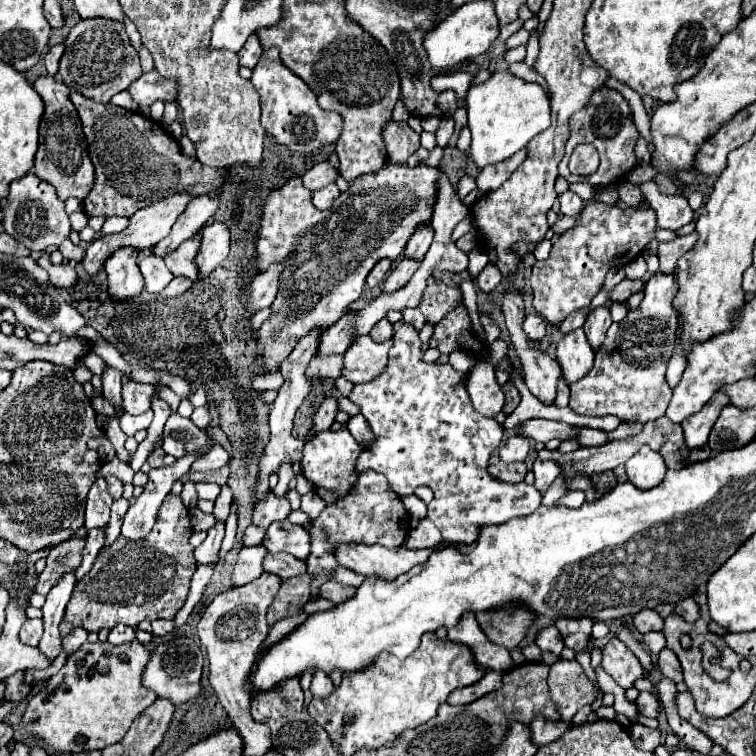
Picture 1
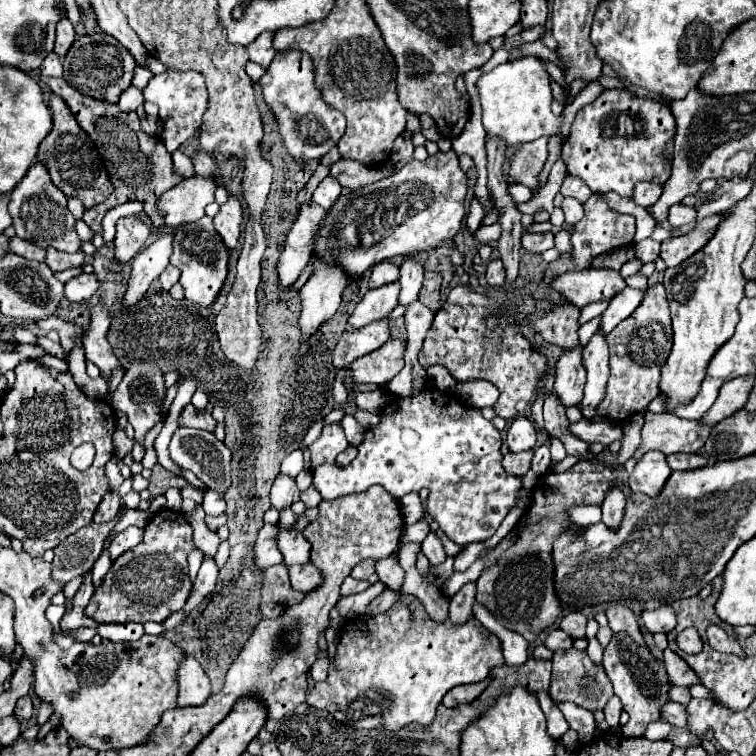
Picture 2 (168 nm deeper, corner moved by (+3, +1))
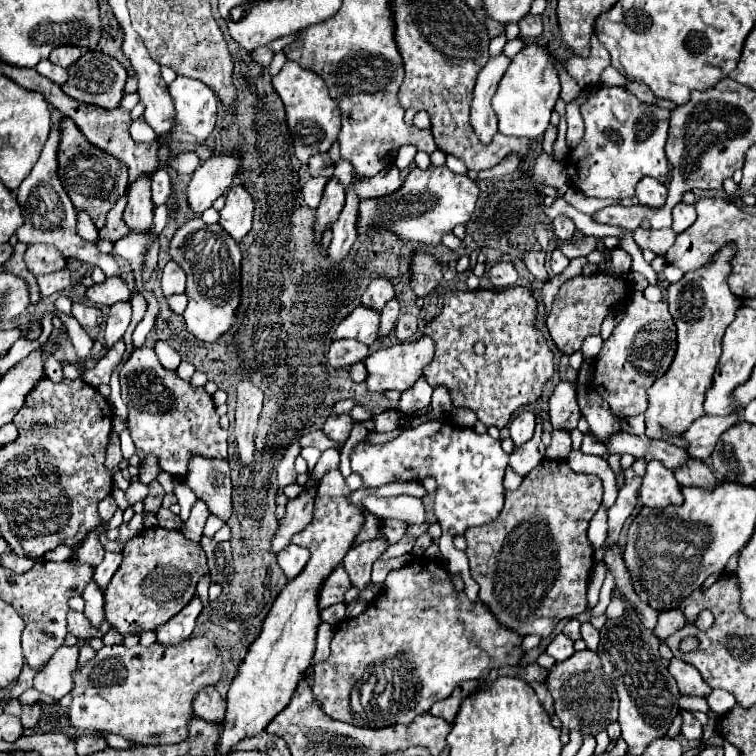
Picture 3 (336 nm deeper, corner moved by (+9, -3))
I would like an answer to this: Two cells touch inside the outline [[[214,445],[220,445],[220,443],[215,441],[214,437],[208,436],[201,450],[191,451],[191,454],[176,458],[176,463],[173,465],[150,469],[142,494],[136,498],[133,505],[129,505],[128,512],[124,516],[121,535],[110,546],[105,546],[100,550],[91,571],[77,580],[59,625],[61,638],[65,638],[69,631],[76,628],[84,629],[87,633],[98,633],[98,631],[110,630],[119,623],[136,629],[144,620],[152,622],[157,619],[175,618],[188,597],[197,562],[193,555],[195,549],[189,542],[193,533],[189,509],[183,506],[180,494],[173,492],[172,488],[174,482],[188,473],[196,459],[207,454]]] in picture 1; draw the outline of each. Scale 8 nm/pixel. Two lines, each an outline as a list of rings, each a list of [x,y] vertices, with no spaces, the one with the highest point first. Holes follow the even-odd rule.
[[[208,436],[205,446],[203,446],[201,450],[191,451],[191,454],[185,454],[183,457],[176,458],[176,463],[173,465],[150,469],[150,473],[147,475],[148,481],[146,482],[146,485],[144,485],[142,494],[136,498],[133,505],[129,505],[128,512],[124,516],[121,535],[125,539],[129,539],[130,541],[141,541],[141,539],[144,539],[149,535],[150,531],[152,531],[152,528],[154,527],[157,513],[162,502],[164,502],[165,497],[171,493],[174,482],[180,480],[182,476],[186,475],[196,459],[207,454],[214,445],[220,445],[220,443],[215,441],[214,437]]]
[[[171,491],[162,502],[154,527],[146,538],[141,541],[130,541],[119,535],[114,543],[102,548],[97,559],[94,560],[91,571],[75,584],[59,625],[61,638],[65,638],[69,631],[76,628],[84,629],[87,633],[98,633],[98,631],[110,630],[119,623],[136,629],[144,620],[152,622],[157,619],[174,619],[178,610],[184,606],[192,575],[197,568],[193,555],[195,549],[189,542],[193,533],[190,519],[189,509],[183,506],[180,494]]]

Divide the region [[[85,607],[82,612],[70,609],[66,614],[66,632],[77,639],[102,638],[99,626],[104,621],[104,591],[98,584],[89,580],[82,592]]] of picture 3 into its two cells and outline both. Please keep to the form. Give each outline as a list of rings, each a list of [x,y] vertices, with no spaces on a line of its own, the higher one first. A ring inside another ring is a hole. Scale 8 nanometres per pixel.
[[[89,580],[83,589],[82,597],[85,599],[85,610],[82,614],[92,628],[99,629],[104,621],[104,591],[95,581]]]
[[[70,609],[66,614],[66,632],[70,632],[77,639],[102,638],[100,630],[92,628],[85,615],[82,612],[76,612],[74,609]]]

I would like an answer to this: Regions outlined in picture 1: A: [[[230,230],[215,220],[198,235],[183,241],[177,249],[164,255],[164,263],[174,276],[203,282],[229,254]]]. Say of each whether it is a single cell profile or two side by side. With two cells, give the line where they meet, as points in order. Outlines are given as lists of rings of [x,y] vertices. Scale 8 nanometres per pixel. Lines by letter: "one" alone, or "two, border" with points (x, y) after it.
A: two, border (199, 233), (199, 245), (192, 259), (199, 281)

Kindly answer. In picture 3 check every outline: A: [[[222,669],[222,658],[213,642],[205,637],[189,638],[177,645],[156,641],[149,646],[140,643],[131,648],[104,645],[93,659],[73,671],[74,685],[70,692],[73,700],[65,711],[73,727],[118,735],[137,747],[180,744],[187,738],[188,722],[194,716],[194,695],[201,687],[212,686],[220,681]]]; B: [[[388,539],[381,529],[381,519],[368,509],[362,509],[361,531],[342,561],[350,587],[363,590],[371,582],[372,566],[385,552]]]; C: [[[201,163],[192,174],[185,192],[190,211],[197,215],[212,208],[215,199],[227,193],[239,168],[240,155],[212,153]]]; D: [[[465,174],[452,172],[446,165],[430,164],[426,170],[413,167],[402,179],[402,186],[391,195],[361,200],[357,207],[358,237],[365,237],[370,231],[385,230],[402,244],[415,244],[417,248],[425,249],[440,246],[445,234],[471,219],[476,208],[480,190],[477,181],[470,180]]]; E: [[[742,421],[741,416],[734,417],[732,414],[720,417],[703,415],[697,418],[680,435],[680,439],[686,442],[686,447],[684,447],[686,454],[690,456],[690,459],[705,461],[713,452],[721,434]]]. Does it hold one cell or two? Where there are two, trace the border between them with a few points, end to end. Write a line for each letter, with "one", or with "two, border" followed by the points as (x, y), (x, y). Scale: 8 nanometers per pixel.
A: one
B: two, border (384, 543), (381, 540), (369, 540), (352, 547)
C: one
D: one
E: one

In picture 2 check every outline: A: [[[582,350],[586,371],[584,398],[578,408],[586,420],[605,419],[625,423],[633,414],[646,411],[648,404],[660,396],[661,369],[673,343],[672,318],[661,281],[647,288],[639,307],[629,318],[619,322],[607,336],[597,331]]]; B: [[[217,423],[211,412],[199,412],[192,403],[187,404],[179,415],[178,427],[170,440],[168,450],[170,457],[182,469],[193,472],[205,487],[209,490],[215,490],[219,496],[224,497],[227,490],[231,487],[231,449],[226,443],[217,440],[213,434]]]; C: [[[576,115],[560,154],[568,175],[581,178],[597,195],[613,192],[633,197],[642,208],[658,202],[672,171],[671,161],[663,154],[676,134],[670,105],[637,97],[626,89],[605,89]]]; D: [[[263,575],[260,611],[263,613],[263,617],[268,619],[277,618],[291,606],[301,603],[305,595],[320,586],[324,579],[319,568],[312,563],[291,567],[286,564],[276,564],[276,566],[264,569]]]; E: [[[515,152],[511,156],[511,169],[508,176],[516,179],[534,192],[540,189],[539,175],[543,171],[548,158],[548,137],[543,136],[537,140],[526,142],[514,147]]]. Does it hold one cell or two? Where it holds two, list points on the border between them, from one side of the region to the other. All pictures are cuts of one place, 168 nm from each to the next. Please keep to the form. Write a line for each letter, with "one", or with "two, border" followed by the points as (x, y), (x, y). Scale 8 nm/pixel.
A: two, border (605, 337), (609, 353), (609, 376), (606, 392), (597, 407), (599, 417)
B: two, border (178, 427), (188, 426), (207, 429), (212, 432)
C: two, border (663, 185), (654, 181), (641, 180), (634, 187), (632, 196)
D: two, border (288, 567), (287, 572), (290, 585), (304, 595)
E: one

